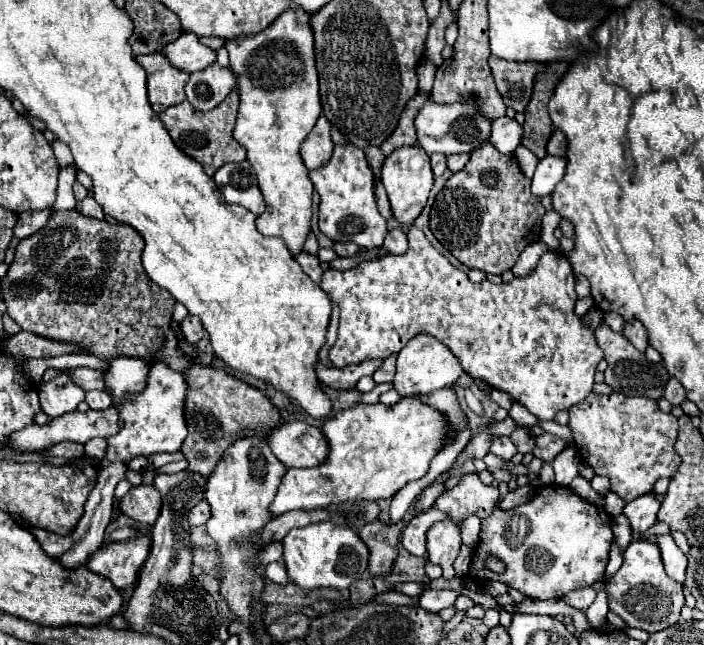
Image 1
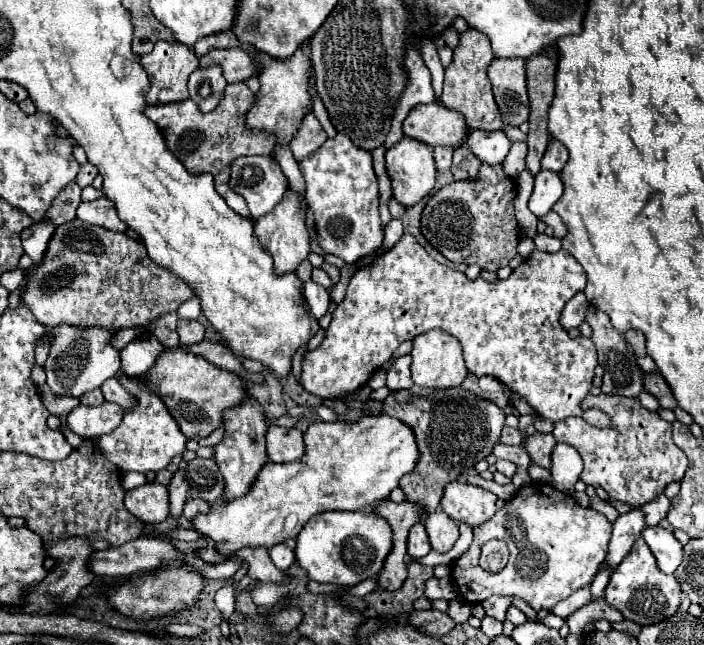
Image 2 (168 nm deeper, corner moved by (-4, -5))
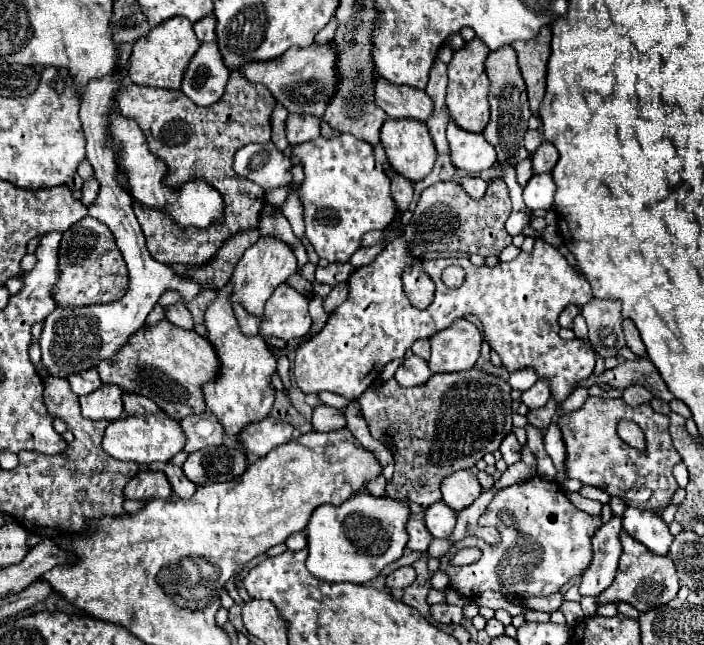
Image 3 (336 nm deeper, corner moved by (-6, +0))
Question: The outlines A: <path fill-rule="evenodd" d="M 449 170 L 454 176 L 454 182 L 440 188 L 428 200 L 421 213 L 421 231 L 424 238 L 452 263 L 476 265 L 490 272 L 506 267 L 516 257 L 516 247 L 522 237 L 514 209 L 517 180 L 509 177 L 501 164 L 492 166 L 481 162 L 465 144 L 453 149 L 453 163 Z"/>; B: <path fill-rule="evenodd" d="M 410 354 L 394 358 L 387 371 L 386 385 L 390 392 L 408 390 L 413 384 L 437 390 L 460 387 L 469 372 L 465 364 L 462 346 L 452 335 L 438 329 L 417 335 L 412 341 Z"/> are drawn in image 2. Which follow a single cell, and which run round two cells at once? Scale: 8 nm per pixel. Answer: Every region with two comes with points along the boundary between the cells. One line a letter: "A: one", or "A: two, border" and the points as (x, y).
A: two, border (481, 162), (477, 174), (473, 178), (454, 180)
B: two, border (408, 354), (411, 356), (409, 370), (413, 383)

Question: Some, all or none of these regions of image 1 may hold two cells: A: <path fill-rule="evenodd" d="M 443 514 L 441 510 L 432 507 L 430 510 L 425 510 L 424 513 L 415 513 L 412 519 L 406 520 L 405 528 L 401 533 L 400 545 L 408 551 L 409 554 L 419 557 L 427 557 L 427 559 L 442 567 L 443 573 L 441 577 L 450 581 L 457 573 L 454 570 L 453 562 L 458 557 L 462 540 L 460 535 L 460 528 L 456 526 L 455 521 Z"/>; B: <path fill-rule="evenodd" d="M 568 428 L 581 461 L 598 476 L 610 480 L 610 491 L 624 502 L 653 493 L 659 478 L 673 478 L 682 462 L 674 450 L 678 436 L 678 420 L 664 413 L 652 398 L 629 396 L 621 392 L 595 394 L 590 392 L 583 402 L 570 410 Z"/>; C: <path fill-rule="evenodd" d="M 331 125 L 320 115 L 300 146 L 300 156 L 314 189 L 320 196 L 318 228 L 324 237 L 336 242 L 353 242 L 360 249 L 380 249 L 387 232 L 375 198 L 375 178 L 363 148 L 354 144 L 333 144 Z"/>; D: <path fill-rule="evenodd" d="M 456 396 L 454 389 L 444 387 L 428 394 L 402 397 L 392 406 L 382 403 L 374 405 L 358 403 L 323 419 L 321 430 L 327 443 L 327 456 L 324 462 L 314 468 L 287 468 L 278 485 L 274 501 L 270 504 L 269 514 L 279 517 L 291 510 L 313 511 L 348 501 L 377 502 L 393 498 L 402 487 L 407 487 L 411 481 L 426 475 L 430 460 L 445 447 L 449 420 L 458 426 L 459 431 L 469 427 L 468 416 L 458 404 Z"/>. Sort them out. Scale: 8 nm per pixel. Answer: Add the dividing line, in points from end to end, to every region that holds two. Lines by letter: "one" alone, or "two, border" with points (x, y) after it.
A: two, border (450, 520), (437, 520), (427, 530), (425, 539), (426, 555)
B: one
C: two, border (335, 144), (332, 147), (330, 156), (323, 164), (308, 170)
D: two, border (415, 396), (427, 405), (441, 411), (448, 420)

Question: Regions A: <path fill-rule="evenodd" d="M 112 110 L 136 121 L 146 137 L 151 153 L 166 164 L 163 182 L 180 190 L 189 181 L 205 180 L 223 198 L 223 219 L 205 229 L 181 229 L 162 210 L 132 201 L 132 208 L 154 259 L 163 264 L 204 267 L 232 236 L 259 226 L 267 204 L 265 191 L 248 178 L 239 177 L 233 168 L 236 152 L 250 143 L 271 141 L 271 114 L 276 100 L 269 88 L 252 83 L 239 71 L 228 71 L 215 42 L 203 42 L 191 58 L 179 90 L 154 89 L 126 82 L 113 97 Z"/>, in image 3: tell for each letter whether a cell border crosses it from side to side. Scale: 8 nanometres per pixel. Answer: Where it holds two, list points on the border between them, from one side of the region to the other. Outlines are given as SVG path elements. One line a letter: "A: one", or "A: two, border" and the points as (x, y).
A: two, border (231, 71), (223, 93), (210, 105), (195, 105), (179, 88)

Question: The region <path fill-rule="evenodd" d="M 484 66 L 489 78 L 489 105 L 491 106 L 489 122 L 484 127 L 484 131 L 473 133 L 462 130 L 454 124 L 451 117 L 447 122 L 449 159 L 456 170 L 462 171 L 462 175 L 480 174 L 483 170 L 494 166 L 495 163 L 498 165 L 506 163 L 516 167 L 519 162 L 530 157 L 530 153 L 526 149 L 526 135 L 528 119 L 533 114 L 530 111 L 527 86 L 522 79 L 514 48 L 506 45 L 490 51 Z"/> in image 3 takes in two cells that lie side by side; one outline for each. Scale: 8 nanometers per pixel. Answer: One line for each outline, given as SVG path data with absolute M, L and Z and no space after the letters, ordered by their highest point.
M506 45L497 50L490 51L484 62L485 72L489 78L489 105L491 114L489 122L481 132L496 152L497 164L510 164L516 167L519 162L530 157L526 149L526 135L528 130L528 119L531 114L527 86L522 79L522 73L518 66L517 55L512 46Z
M450 117L447 122L447 140L449 142L449 159L462 175L477 175L497 163L496 152L481 133L462 130Z

